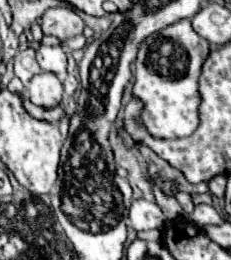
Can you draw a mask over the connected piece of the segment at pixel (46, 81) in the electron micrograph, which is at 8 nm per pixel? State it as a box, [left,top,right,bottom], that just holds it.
[28,71,64,109]

